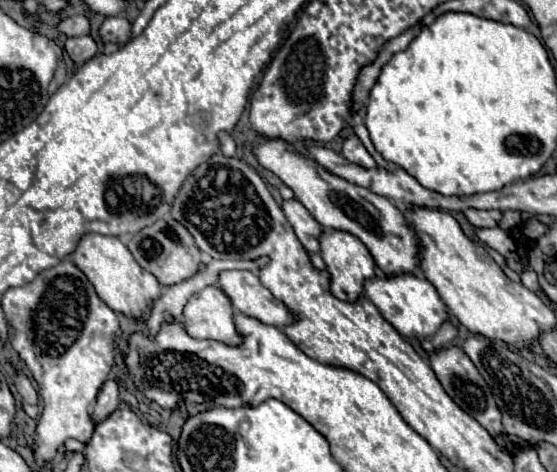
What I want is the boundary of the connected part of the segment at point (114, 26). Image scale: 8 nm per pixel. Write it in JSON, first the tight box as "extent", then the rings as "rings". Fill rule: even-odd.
{"extent":[100,17,130,43],"rings":[[[106,17],[106,21],[102,23],[100,27],[100,35],[102,35],[102,41],[108,43],[108,41],[114,41],[114,43],[126,43],[130,39],[130,21],[126,17]]]}

